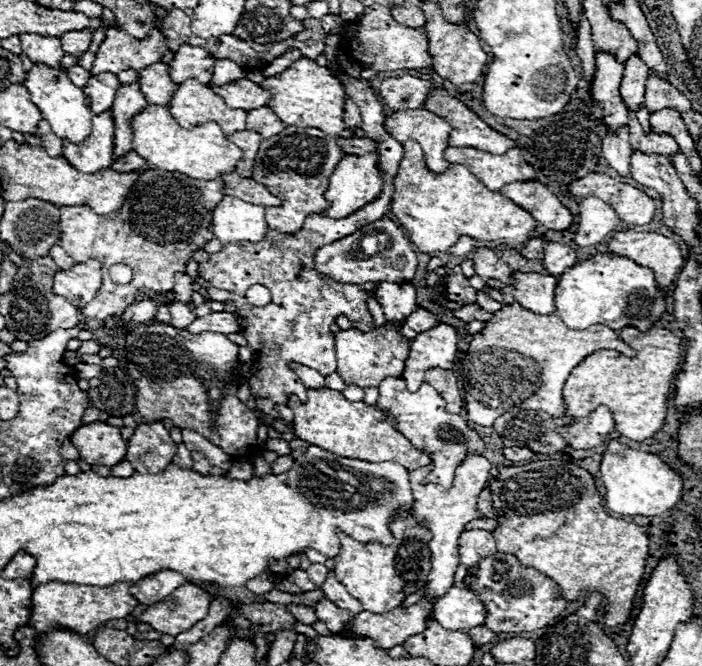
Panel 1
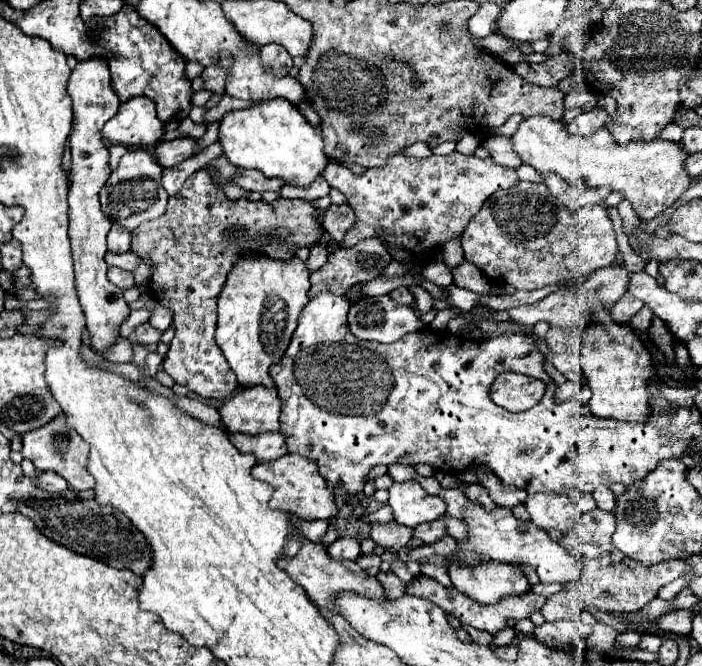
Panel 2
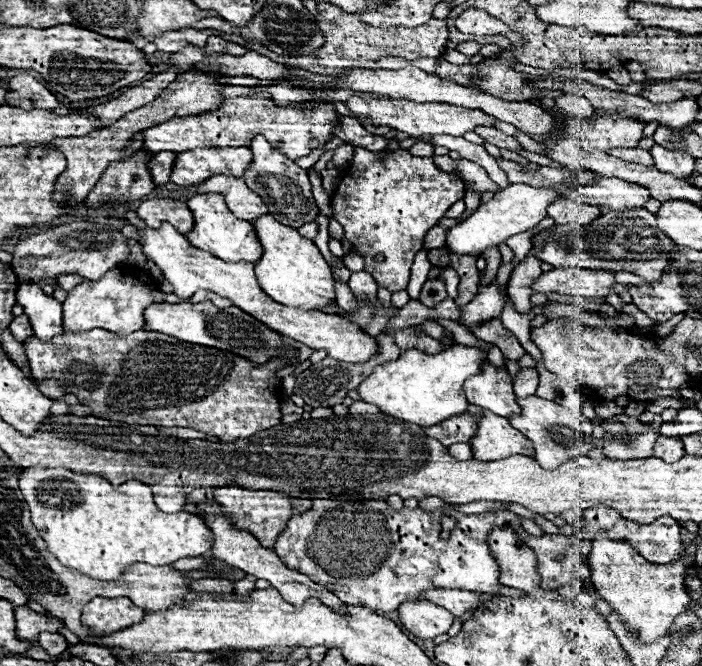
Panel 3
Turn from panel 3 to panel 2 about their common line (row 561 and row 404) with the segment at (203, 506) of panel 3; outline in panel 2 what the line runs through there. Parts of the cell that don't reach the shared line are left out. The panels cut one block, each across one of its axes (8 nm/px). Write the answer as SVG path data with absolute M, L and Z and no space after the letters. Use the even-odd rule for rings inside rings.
M252 386L236 392L230 400L218 406L222 424L230 434L262 434L280 428L280 396L276 390Z

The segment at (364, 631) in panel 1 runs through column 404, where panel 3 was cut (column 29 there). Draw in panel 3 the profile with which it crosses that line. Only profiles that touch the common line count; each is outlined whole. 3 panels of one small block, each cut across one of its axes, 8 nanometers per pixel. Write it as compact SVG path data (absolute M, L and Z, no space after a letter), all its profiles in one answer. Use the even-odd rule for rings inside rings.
M16 606L14 614L16 614L16 634L26 640L36 640L40 632L58 632L58 628L64 626L62 620L56 620L50 614L38 614L28 606Z

